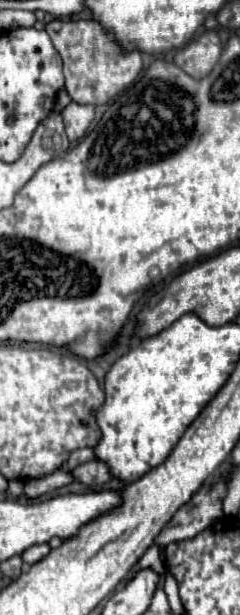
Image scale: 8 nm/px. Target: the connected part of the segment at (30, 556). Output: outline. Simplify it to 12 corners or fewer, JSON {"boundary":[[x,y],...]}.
{"boundary":[[36,544],[22,552],[26,564],[36,564],[48,552],[48,544]]}

